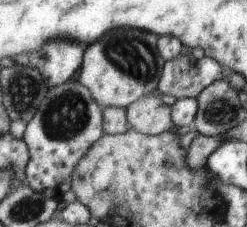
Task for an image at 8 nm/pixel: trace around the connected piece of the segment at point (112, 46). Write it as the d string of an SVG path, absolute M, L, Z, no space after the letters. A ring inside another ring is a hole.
M118 28L108 32L108 36L102 36L96 44L86 48L79 82L90 90L91 96L100 109L109 107L127 109L130 104L137 102L140 98L157 92L164 66L165 61L156 48L154 34Z

